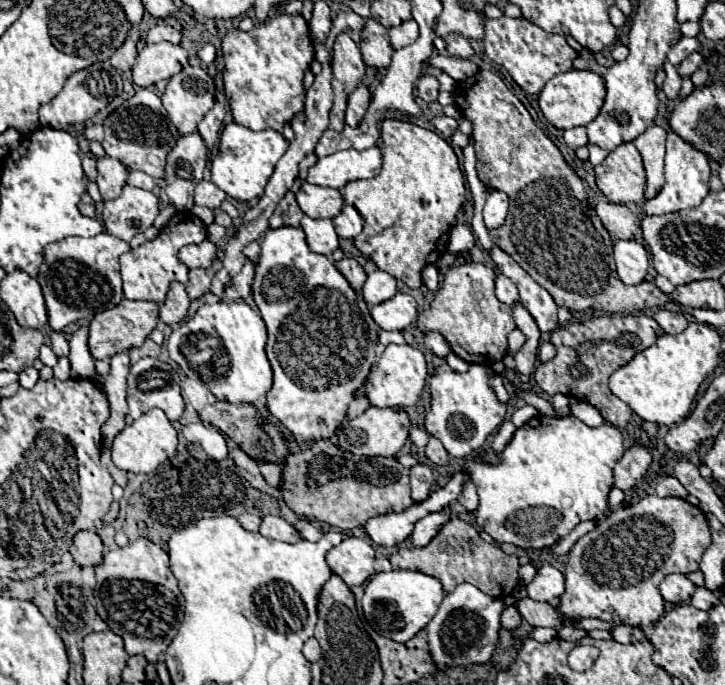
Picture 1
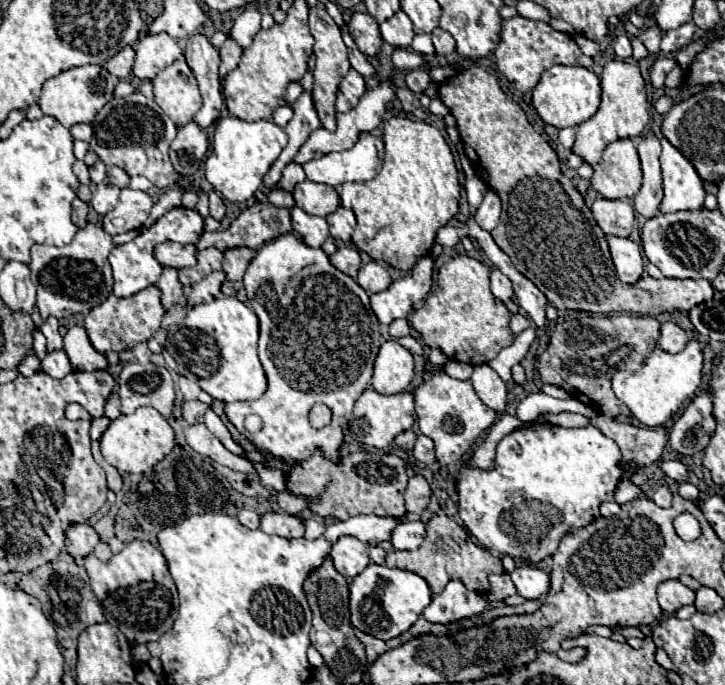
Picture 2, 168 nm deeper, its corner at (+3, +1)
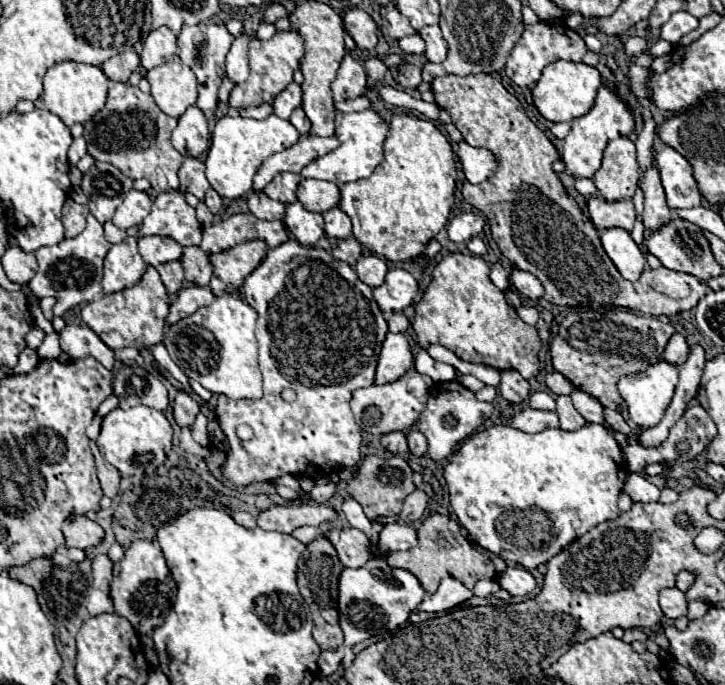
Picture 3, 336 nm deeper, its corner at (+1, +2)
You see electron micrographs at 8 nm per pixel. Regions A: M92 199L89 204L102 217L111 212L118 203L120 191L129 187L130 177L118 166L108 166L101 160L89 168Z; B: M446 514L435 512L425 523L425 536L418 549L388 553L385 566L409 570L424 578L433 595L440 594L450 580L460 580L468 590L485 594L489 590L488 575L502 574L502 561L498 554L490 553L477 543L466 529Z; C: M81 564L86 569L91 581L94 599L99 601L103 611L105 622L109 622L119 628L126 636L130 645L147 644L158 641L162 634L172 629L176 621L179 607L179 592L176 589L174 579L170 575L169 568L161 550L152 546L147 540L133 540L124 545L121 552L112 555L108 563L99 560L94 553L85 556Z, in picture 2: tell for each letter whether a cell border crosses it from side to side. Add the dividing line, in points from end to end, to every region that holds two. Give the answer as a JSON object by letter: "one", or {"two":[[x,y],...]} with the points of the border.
{"A":"one","B":"one","C":"one"}

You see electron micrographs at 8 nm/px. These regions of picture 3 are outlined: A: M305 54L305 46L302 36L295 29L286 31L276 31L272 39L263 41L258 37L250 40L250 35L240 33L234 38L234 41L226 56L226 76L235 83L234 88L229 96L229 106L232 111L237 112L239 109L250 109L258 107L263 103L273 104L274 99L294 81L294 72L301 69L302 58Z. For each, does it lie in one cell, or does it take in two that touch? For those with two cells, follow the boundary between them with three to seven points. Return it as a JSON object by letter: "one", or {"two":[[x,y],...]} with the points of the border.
{"A":{"two":[[251,40],[248,46],[249,75],[244,80],[235,84]]}}

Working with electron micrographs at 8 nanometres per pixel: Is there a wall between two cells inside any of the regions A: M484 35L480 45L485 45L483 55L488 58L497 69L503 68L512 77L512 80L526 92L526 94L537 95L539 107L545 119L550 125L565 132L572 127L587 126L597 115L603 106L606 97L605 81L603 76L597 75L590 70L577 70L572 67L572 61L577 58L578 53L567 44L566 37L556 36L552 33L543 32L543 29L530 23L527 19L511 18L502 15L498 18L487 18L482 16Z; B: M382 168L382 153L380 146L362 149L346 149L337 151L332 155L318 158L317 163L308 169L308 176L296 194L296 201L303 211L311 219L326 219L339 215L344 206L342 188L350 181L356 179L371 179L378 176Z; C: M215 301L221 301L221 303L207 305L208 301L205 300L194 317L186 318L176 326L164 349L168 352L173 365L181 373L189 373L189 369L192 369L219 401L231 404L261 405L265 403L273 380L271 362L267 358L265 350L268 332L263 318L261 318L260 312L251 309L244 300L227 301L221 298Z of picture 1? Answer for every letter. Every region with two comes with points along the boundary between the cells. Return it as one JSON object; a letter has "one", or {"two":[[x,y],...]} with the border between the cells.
{"A":{"two":[[573,68],[555,74],[537,95]]},"B":{"two":[[305,182],[337,188],[340,191]]},"C":"one"}

